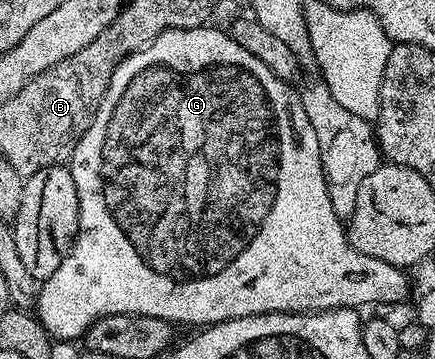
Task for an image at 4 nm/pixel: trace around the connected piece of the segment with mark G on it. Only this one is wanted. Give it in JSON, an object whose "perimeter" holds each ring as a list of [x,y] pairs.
{"perimeter":[[[208,24],[200,25],[194,29],[165,29],[150,45],[135,51],[130,57],[124,57],[115,67],[111,75],[111,83],[91,119],[91,127],[79,139],[71,158],[71,172],[75,179],[75,191],[79,195],[79,227],[77,237],[73,240],[73,248],[68,255],[59,263],[59,271],[51,275],[47,280],[40,282],[35,300],[35,316],[46,329],[50,337],[59,341],[77,341],[84,338],[85,333],[99,319],[107,315],[116,313],[138,313],[139,315],[151,315],[170,323],[177,321],[205,321],[206,326],[217,325],[220,321],[230,321],[240,317],[250,317],[260,313],[322,313],[325,309],[355,309],[360,310],[361,305],[393,305],[396,301],[401,301],[409,293],[409,273],[397,268],[391,263],[383,263],[383,259],[371,259],[359,251],[349,241],[349,235],[342,218],[335,215],[335,207],[331,207],[331,199],[327,195],[325,176],[323,175],[323,163],[319,155],[319,139],[315,139],[315,127],[311,127],[311,119],[307,119],[307,111],[303,107],[298,90],[281,78],[277,78],[271,67],[263,63],[262,59],[257,59],[255,55],[229,36],[224,28],[209,29]]]}

